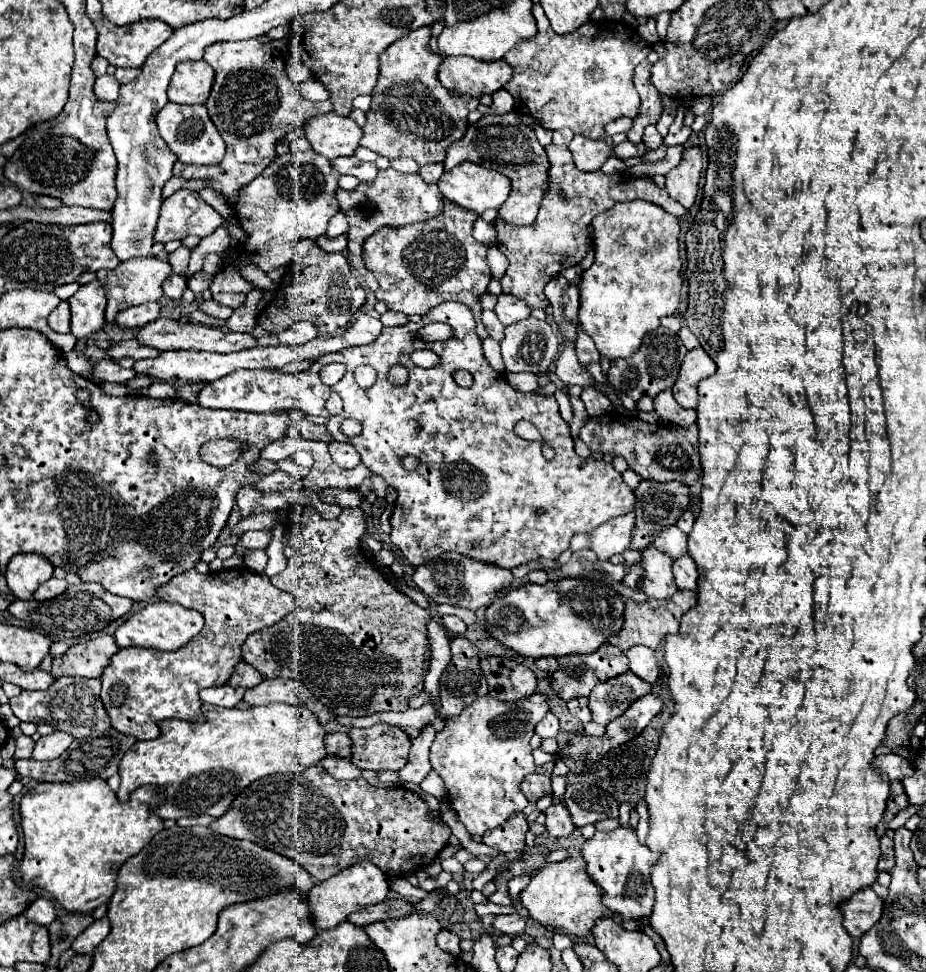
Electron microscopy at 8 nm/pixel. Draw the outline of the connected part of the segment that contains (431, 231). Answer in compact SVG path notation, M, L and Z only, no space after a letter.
M444 198L444 210L432 220L422 224L408 224L400 228L380 228L376 234L364 240L364 262L366 268L378 278L380 290L376 300L384 302L388 310L398 310L404 314L426 314L430 308L446 300L456 300L466 304L476 320L476 334L486 338L486 328L480 320L482 306L480 296L486 292L492 280L486 262L488 246L472 238L476 212L464 210L454 202Z

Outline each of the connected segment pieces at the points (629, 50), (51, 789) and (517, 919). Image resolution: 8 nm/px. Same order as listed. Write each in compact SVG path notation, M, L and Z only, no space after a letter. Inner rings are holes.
M534 4L538 34L518 42L504 60L514 68L514 76L504 90L514 96L514 110L532 116L546 130L570 128L588 138L602 138L604 126L620 116L636 118L640 96L634 88L634 68L650 54L650 44L636 28L624 22L586 22L572 34L558 36L548 26L540 4Z
M94 778L90 782L52 782L36 784L20 800L22 828L24 828L24 860L20 862L20 872L24 884L50 892L50 896L60 902L70 912L92 912L106 904L116 890L116 876L120 866L134 854L138 854L158 832L164 830L164 820L156 814L156 808L164 804L164 790L156 786L138 788L132 792L128 802L120 802L116 792L110 790L108 782Z
M510 914L510 916L496 916L492 928L496 932L508 934L508 936L520 936L524 934L526 928L526 920L520 914Z

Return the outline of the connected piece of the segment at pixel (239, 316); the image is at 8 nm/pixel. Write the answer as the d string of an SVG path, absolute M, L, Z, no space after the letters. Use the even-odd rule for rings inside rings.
M254 288L248 294L244 306L242 308L236 308L234 314L226 320L226 330L230 330L230 332L252 332L254 326L256 326L256 316L258 316L256 304L260 302L262 294L264 294L262 290Z

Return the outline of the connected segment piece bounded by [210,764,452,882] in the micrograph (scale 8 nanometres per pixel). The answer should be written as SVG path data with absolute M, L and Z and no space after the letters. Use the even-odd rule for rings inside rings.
M316 764L302 774L278 774L252 782L210 828L290 856L320 882L362 860L374 862L388 876L404 878L428 866L452 834L444 822L432 822L428 810L416 792L398 786L374 788L364 778L336 780Z

